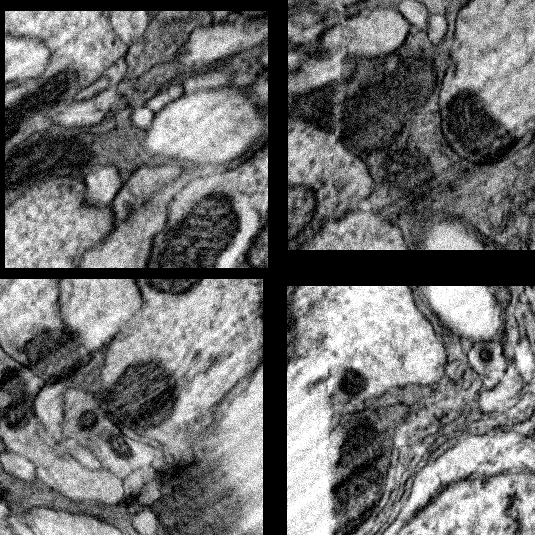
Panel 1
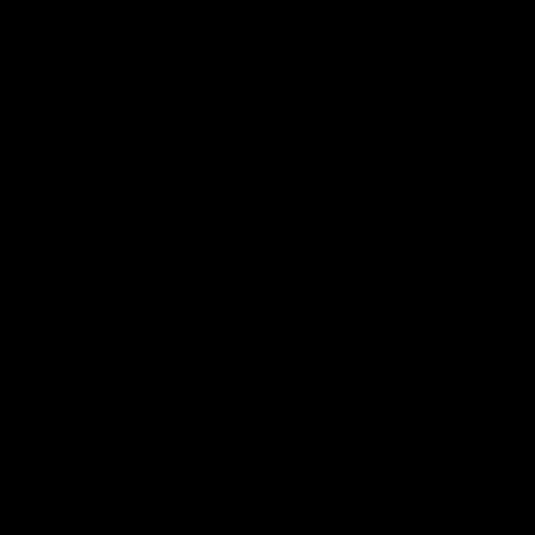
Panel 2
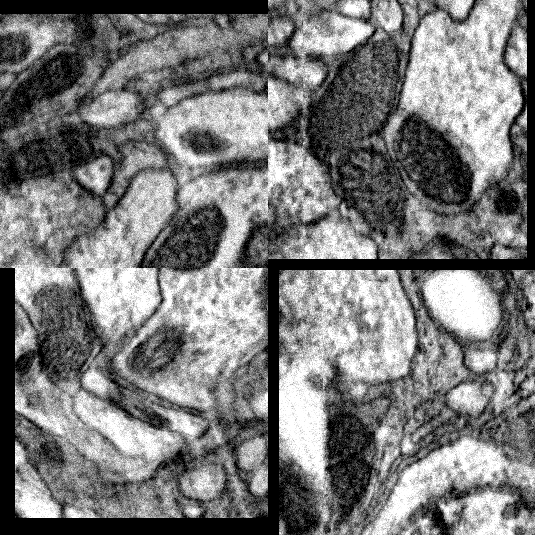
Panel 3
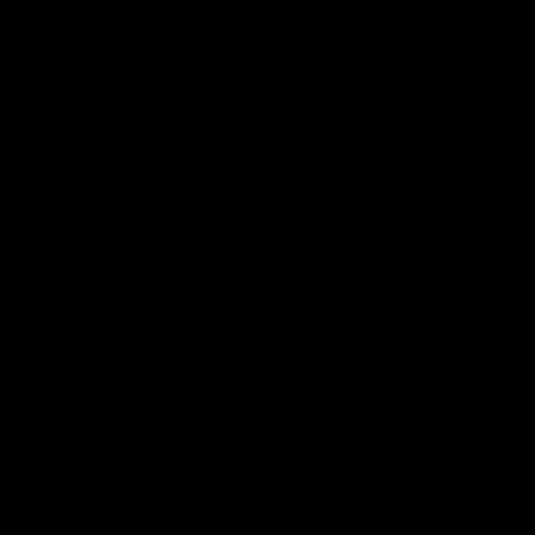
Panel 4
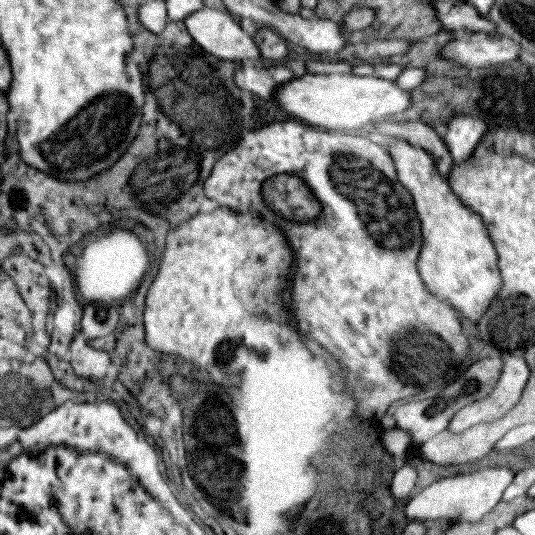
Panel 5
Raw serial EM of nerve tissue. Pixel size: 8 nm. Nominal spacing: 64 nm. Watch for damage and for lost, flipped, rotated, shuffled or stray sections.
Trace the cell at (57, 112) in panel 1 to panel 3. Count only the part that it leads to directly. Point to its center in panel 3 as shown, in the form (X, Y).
(116, 108)

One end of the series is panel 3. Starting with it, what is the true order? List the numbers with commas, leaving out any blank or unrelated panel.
3, 5, 1

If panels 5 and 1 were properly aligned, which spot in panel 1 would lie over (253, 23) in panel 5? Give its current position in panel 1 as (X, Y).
(329, 7)

